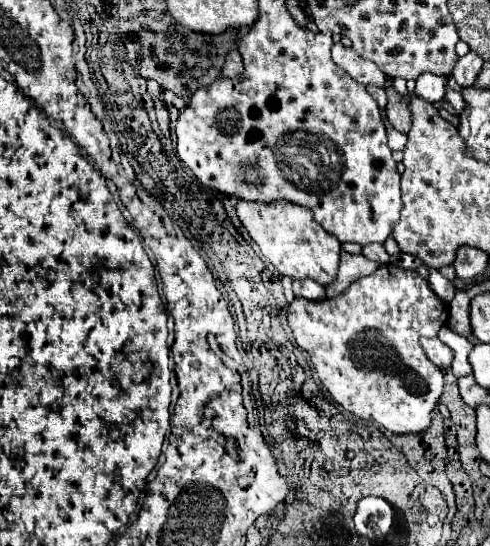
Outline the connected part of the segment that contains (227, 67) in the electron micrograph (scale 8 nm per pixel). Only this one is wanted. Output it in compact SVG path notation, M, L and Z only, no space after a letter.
M237 50L227 54L227 60L225 60L221 72L223 72L223 76L229 76L229 78L235 78L235 76L243 74L243 58Z

